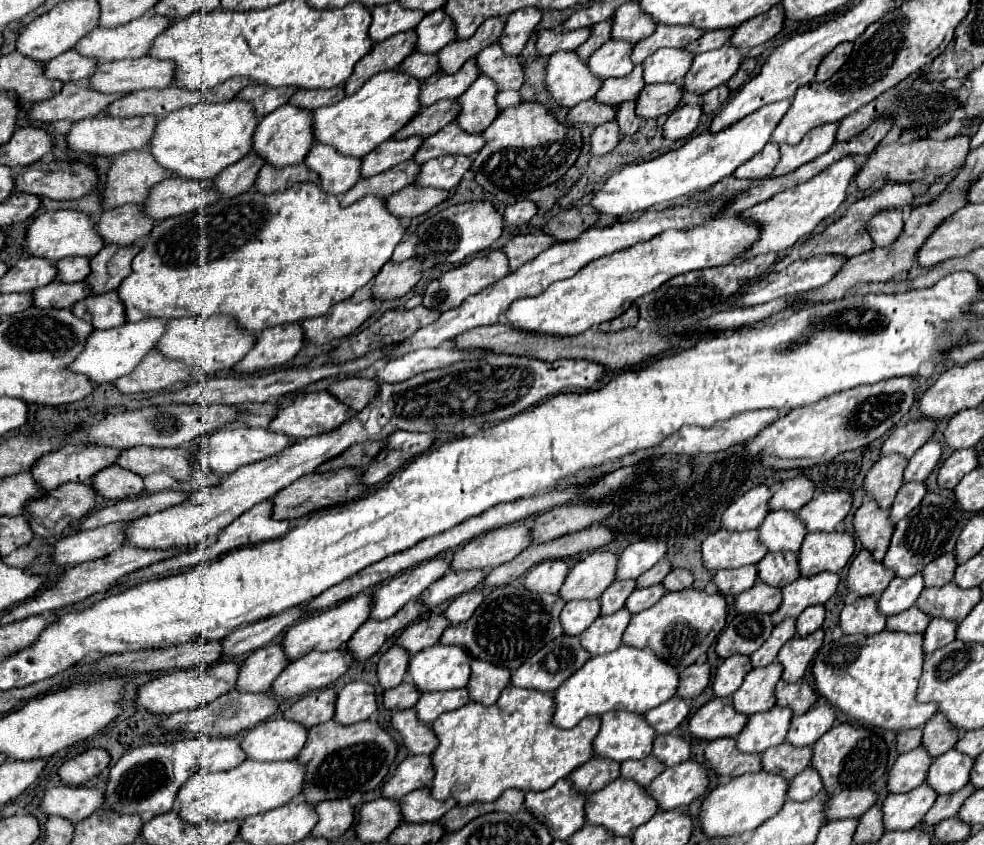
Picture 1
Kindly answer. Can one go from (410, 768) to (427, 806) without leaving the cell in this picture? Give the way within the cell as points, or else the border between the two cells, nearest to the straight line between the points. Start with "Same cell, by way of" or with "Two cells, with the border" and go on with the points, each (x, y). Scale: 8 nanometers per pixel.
Two cells, with the border (399, 801), (400, 798), (403, 798), (404, 796), (406, 796), (406, 794), (409, 794), (414, 790), (419, 790), (420, 788), (427, 787), (430, 788)

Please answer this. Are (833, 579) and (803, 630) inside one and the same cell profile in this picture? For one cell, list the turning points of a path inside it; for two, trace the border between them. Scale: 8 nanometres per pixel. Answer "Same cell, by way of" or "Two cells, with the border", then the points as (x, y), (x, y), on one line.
Two cells, with the border (797, 619), (808, 606), (824, 605)

